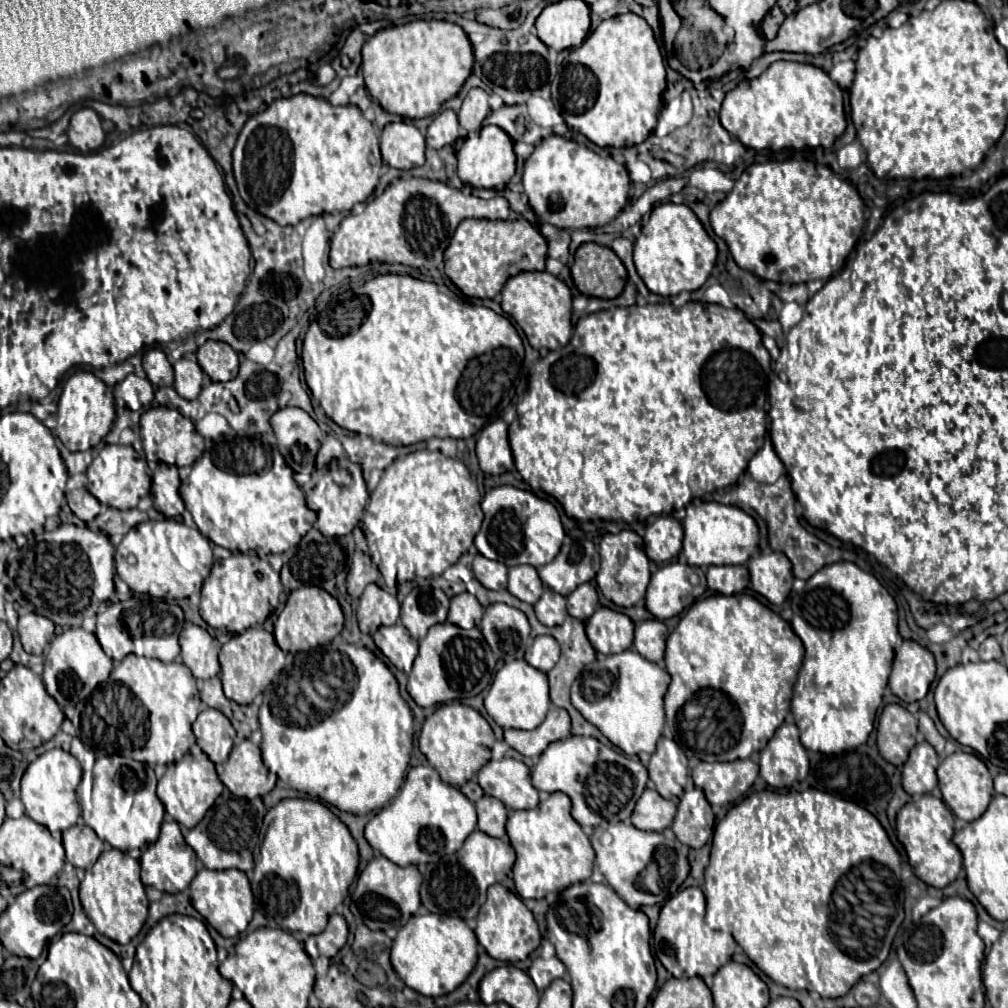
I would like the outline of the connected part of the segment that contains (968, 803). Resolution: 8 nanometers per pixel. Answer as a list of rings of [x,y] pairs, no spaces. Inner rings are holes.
[[[956,751],[952,755],[948,755],[940,767],[938,767],[938,781],[940,781],[940,791],[944,797],[944,803],[950,807],[950,811],[964,821],[974,821],[978,819],[994,793],[992,787],[992,775],[988,771],[988,767],[972,753],[964,753],[964,751]]]

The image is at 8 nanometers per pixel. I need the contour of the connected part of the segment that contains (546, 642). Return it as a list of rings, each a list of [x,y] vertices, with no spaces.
[[[538,635],[526,653],[526,661],[544,673],[556,665],[558,657],[560,657],[560,645],[552,635]]]

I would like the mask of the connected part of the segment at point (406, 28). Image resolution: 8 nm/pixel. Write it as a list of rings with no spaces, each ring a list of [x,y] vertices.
[[[410,21],[374,33],[362,47],[366,89],[388,113],[408,119],[430,117],[452,99],[472,73],[474,53],[462,27],[448,21]]]

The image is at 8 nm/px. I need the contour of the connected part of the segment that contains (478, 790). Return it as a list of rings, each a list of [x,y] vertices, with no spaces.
[[[470,779],[460,791],[462,791],[470,801],[478,801],[478,799],[484,795],[484,791],[482,791],[482,787],[476,783],[476,779]]]

